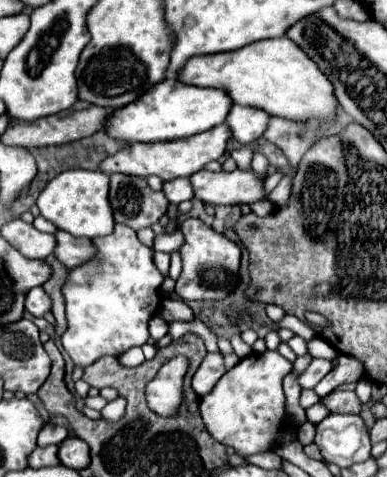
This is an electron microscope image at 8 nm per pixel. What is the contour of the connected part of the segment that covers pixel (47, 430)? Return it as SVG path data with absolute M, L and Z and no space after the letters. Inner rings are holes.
M47 423L47 425L41 429L41 433L39 433L37 445L39 445L39 447L59 445L59 443L61 443L65 437L67 437L67 429L65 429L65 427L59 427L59 425Z

